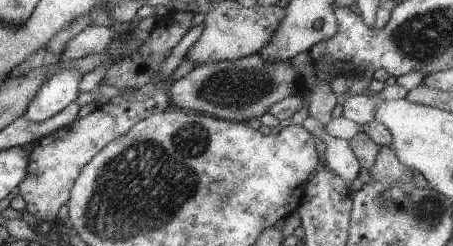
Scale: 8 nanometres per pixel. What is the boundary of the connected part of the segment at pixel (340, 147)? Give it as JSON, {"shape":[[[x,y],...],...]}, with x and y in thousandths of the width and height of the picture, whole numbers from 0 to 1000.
{"shape":[[[731,557],[728,577],[717,585],[713,618],[717,683],[733,695],[742,715],[766,744],[777,740],[790,715],[797,675],[781,634],[781,618],[773,610],[766,569]]]}

